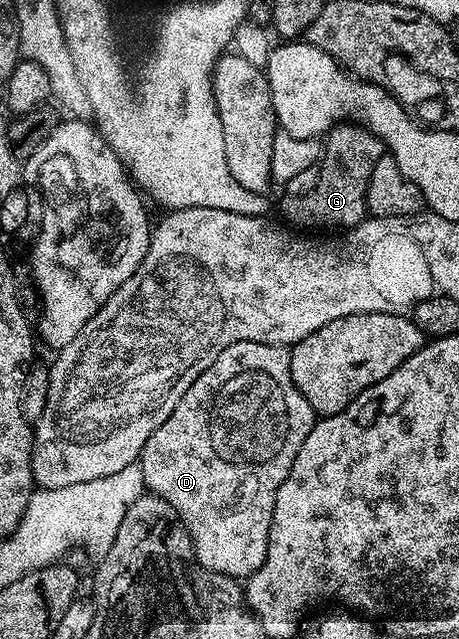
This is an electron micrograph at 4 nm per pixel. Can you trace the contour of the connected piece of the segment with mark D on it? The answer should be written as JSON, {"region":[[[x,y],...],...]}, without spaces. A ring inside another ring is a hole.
{"region":[[[238,341],[230,345],[230,349],[222,349],[222,353],[218,353],[218,361],[214,361],[214,365],[210,365],[210,369],[206,369],[206,373],[202,373],[198,381],[194,381],[194,385],[186,389],[186,393],[182,393],[182,401],[174,405],[174,413],[170,413],[170,417],[166,417],[166,421],[162,421],[158,429],[154,429],[138,460],[145,488],[151,494],[165,499],[180,515],[192,538],[196,560],[204,567],[208,561],[210,565],[214,561],[214,573],[228,575],[237,581],[247,580],[248,576],[265,563],[277,491],[289,475],[290,466],[293,465],[302,442],[310,435],[310,429],[318,418],[313,407],[294,385],[289,367],[290,355],[291,350],[287,346],[252,341]],[[236,483],[240,487],[248,487],[240,489],[244,491],[244,495],[248,495],[244,499],[238,499],[240,507],[228,507],[224,503],[228,499],[222,499],[222,507],[216,507],[218,503],[214,503],[214,495],[228,495],[228,491],[232,495],[232,489],[228,487],[234,487]],[[204,513],[208,523],[236,523],[234,529],[242,529],[240,535],[230,535],[236,537],[234,543],[226,543],[226,547],[220,545],[214,555],[210,553],[210,559],[206,549]]]}

